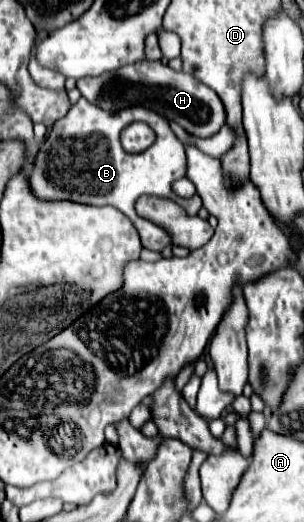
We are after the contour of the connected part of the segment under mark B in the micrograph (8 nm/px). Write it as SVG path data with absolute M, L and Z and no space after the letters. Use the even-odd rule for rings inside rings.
M80 98L70 112L60 118L52 130L48 132L46 140L42 142L42 150L38 150L32 168L28 170L28 184L32 194L38 200L70 200L78 204L92 204L92 206L116 206L124 212L136 226L142 238L142 246L154 252L162 252L166 246L172 246L172 236L160 234L146 234L146 220L138 218L134 212L134 202L142 194L154 194L162 198L172 198L180 204L188 216L196 216L202 202L198 196L192 198L178 198L172 192L172 182L186 174L186 154L184 144L176 138L170 124L156 116L146 108L128 108L116 114L96 108L88 100ZM132 122L146 122L156 132L156 142L142 154L126 154L120 146L120 130Z

